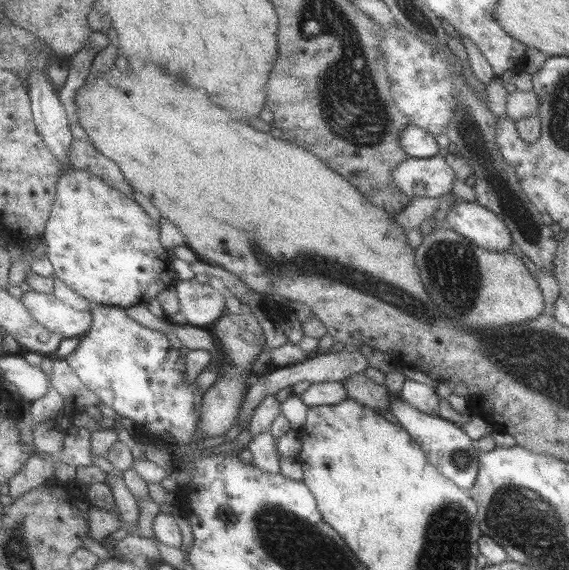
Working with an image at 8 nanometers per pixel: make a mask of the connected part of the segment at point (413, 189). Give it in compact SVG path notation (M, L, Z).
M440 155L425 158L408 156L389 172L389 177L395 187L411 200L447 195L453 188L455 173Z

